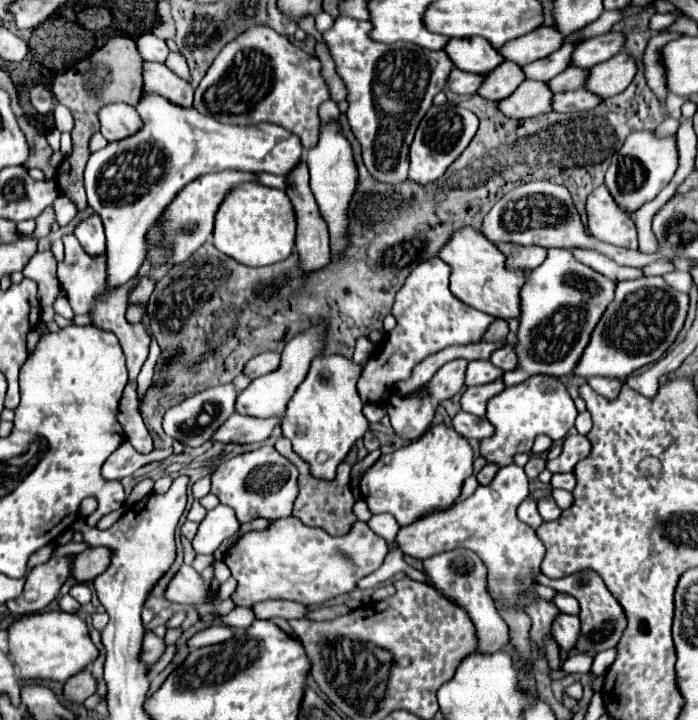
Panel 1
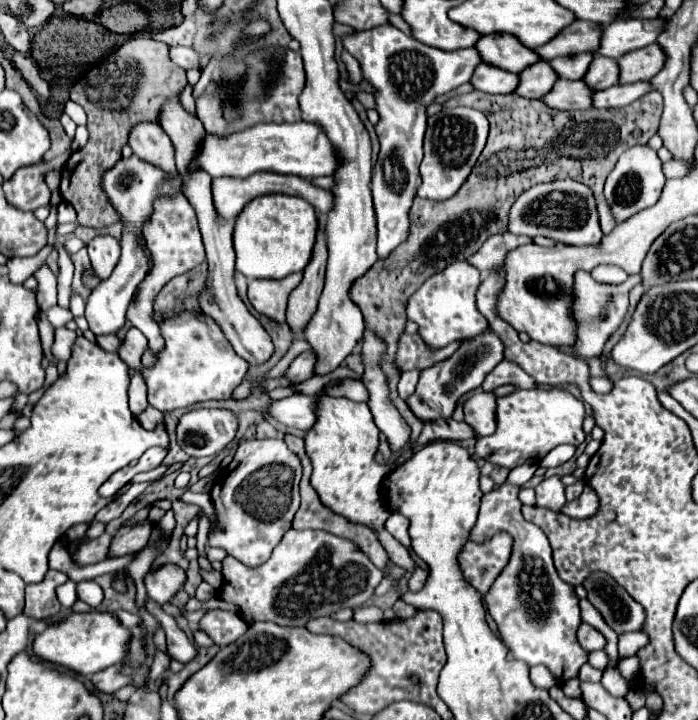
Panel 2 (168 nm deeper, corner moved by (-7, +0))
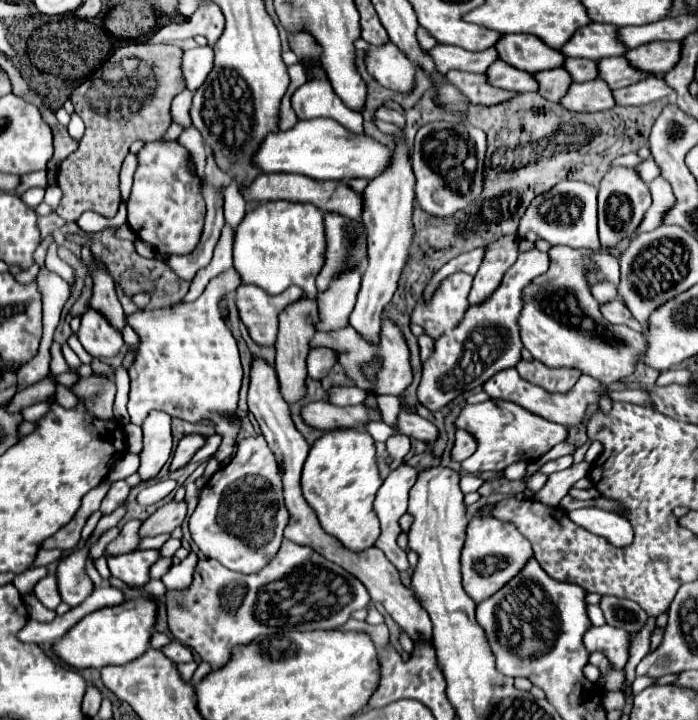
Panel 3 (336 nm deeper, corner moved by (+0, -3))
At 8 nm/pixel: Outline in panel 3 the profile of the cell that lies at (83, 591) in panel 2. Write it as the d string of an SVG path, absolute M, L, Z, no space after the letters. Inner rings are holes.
M90 547L74 549L70 555L62 557L56 567L56 581L58 581L60 597L70 607L80 605L94 591L92 581L86 575L88 549Z

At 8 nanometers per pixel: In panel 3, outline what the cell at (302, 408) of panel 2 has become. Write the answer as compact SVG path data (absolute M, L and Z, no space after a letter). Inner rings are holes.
M310 403L302 409L302 417L308 425L330 431L336 427L364 427L370 421L380 421L380 413L368 405L354 407L336 407L332 403Z

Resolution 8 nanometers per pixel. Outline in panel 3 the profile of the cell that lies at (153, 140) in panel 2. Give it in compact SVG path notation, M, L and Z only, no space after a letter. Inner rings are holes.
M146 143L138 153L138 169L128 199L128 225L136 237L154 245L160 253L192 253L200 241L206 217L202 179L192 173L192 159L180 143Z

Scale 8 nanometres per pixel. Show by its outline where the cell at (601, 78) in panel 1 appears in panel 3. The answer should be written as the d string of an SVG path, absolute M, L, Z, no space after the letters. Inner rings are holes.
M652 41L630 49L626 59L648 73L668 73L680 61L682 43L680 41Z

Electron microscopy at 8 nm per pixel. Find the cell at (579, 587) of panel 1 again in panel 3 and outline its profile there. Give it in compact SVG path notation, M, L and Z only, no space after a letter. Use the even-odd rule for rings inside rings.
M604 595L602 601L600 601L600 607L604 611L604 617L606 617L608 625L620 627L620 629L624 629L628 633L640 631L648 621L646 611L638 603L628 601L628 599Z

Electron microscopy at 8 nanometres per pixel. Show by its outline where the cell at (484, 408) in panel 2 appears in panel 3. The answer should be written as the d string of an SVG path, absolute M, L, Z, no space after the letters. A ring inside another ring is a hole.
M456 431L454 447L450 449L450 459L460 463L460 461L468 459L468 455L472 455L474 451L476 451L476 443L474 443L472 435L468 435L466 431Z

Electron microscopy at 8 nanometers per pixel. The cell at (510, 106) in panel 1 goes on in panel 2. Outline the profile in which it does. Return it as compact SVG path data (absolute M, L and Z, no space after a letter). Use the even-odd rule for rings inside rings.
M557 80L553 88L541 96L539 100L553 110L587 110L591 108L591 88L587 88L581 80Z

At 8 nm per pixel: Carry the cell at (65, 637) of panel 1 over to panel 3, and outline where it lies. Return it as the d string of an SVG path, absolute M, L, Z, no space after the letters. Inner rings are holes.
M148 597L126 599L120 605L104 607L100 611L86 615L54 645L54 649L56 655L74 669L88 669L88 667L102 669L106 665L124 665L146 653L156 621L158 621L158 603L154 599Z

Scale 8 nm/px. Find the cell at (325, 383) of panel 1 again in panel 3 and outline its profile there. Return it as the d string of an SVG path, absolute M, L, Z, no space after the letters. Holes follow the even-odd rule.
M338 429L320 437L302 469L302 495L314 509L318 523L344 549L362 553L374 547L380 537L380 521L374 511L374 499L382 485L374 457L374 439L364 429Z

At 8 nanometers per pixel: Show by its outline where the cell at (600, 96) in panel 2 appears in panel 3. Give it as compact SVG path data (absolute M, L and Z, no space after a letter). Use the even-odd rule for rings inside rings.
M644 79L640 83L634 83L632 87L614 91L618 105L646 105L662 97L670 97L672 93L672 87L668 87L662 79Z

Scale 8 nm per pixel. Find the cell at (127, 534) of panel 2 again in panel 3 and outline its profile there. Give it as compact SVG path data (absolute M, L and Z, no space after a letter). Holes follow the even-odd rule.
M170 501L160 507L154 515L144 521L144 537L154 537L160 533L172 533L186 519L186 501Z

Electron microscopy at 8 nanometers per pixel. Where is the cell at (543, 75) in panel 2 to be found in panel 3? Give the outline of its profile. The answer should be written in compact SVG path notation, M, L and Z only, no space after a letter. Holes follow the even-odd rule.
M552 69L552 71L540 71L536 73L536 79L540 79L540 95L544 95L548 101L560 101L570 85L572 85L572 77L566 69Z

